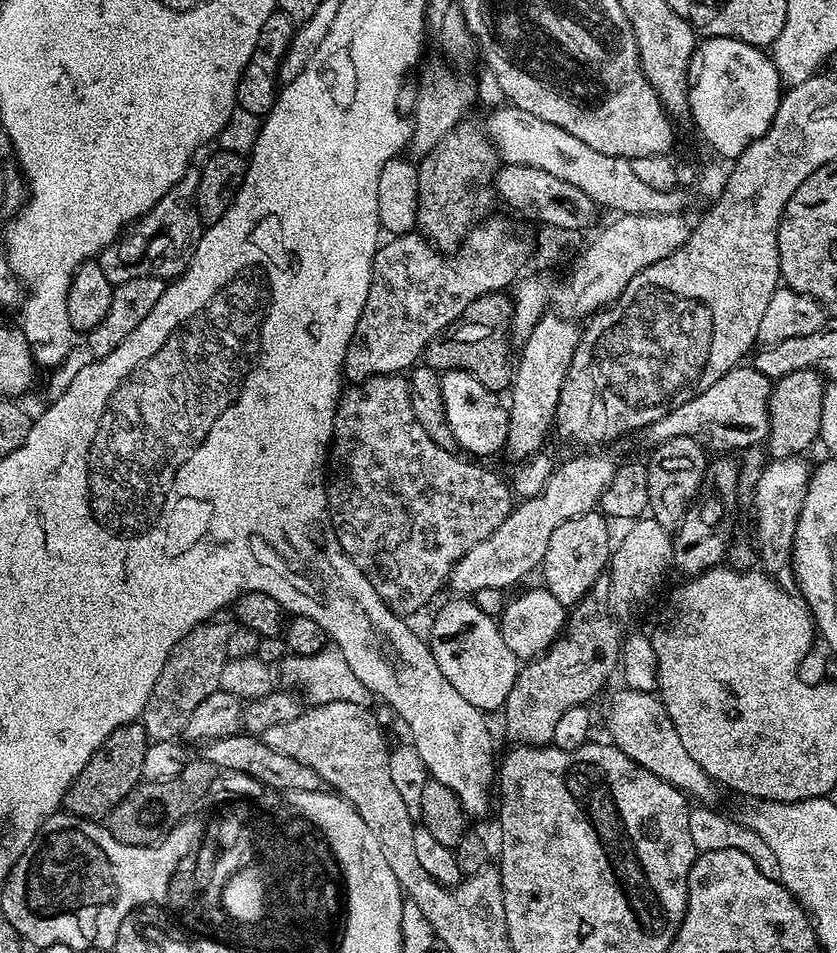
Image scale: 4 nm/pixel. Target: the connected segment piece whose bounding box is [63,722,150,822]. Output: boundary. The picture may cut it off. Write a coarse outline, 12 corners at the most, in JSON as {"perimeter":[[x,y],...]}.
{"perimeter":[[143,723],[118,726],[64,795],[103,821],[142,780]]}

